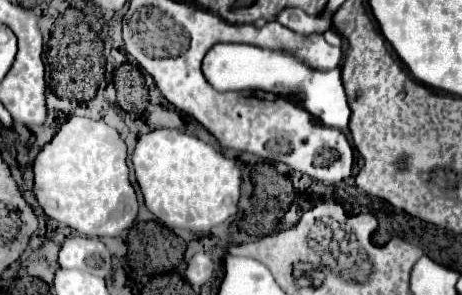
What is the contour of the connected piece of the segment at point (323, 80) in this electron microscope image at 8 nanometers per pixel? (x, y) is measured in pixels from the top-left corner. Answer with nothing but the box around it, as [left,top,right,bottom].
[203,44,351,130]

